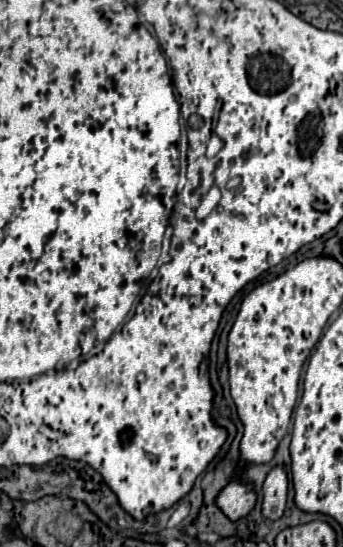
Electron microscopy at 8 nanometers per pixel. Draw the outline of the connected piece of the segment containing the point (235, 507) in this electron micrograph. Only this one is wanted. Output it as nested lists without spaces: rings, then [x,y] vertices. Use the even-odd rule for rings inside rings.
[[[230,482],[218,494],[216,502],[230,520],[238,520],[238,518],[246,516],[252,510],[252,506],[256,502],[256,494],[252,492],[250,486],[242,484],[242,482]]]

